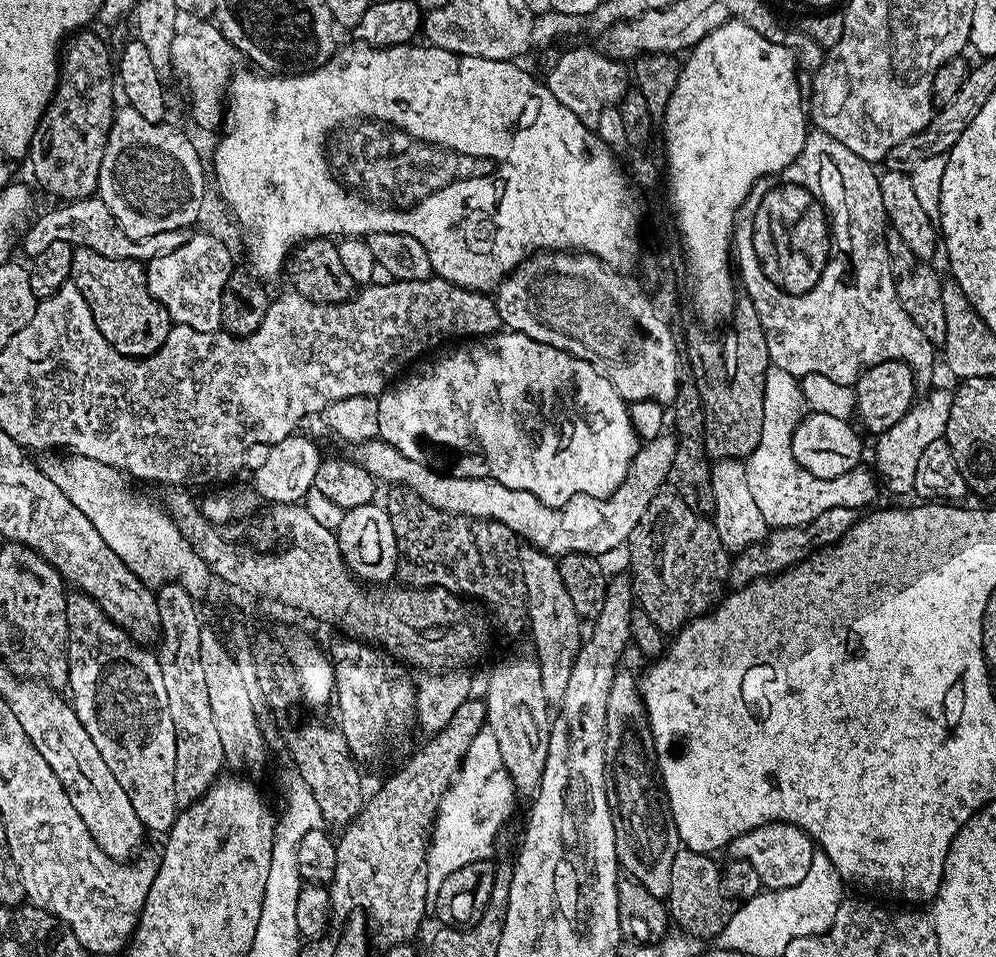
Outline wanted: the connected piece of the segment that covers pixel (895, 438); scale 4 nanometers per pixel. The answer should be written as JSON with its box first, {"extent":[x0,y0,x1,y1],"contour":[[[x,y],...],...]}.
{"extent":[874,388,954,495],"contour":[[[938,388],[927,391],[917,399],[911,408],[894,426],[879,433],[874,446],[874,464],[882,476],[885,488],[892,494],[911,495],[915,488],[916,469],[919,459],[930,443],[943,438],[946,424],[950,418],[950,407],[953,405],[954,394],[951,389]]]}

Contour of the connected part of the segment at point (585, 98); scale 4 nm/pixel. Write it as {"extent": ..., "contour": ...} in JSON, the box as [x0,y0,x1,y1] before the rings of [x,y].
{"extent":[546,47,630,122],"contour":[[[599,47],[572,48],[562,51],[558,66],[546,75],[546,83],[562,106],[574,110],[580,120],[588,122],[602,109],[619,105],[630,87],[630,72],[624,68],[627,67],[621,61],[610,58]]]}

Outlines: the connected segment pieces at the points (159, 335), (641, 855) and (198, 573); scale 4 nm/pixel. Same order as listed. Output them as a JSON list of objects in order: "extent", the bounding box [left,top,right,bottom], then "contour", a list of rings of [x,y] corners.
[{"extent":[71,247,174,356],"contour":[[[73,247],[72,250],[71,281],[78,286],[82,297],[89,303],[94,322],[97,323],[98,328],[101,330],[103,338],[106,338],[110,346],[122,356],[153,356],[166,341],[170,330],[174,326],[173,320],[167,314],[167,310],[148,292],[145,269],[145,265],[139,260],[106,258],[88,248]]]},{"extent":[606,671,682,898],"contour":[[[617,671],[610,686],[610,698],[606,701],[606,790],[614,822],[616,863],[627,875],[638,878],[638,882],[642,882],[650,894],[664,898],[670,890],[670,866],[674,866],[674,854],[682,845],[668,805],[668,795],[660,782],[656,747],[644,709],[644,697],[640,694],[637,677],[624,671]]]},{"extent":[33,448,214,602],"contour":[[[53,448],[37,449],[33,460],[42,474],[90,519],[106,545],[147,587],[157,590],[180,579],[193,600],[202,602],[208,598],[214,580],[208,563],[161,505],[151,504],[129,490],[130,478],[126,473],[77,452]]]}]

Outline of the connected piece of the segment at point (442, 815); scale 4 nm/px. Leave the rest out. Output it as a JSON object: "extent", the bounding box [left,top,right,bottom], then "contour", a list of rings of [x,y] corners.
{"extent":[426,726,518,898],"contour":[[[485,726],[478,730],[474,742],[470,742],[456,779],[452,781],[447,794],[440,799],[440,808],[430,829],[426,886],[429,898],[436,897],[438,886],[442,886],[444,879],[454,874],[454,870],[470,862],[487,860],[493,855],[492,847],[495,846],[504,823],[511,818],[516,800],[518,801],[518,793],[502,762],[502,753],[498,751],[494,730]]]}

